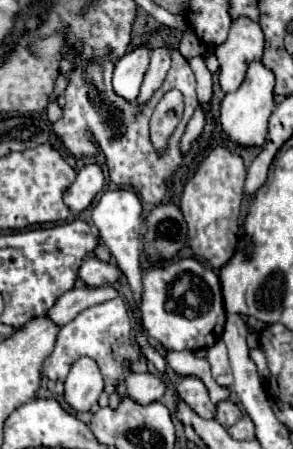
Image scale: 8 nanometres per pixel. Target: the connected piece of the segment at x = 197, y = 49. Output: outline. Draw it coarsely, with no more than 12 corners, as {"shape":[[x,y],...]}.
{"shape":[[192,30],[182,34],[178,50],[186,60],[204,54]]}

